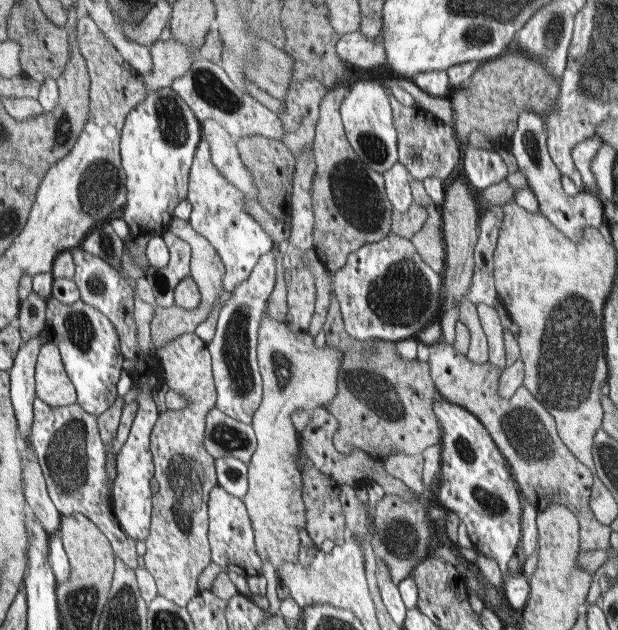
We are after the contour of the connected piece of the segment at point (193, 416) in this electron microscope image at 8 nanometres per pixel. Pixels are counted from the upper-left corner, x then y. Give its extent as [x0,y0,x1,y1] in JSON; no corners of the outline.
[145,333,218,607]

